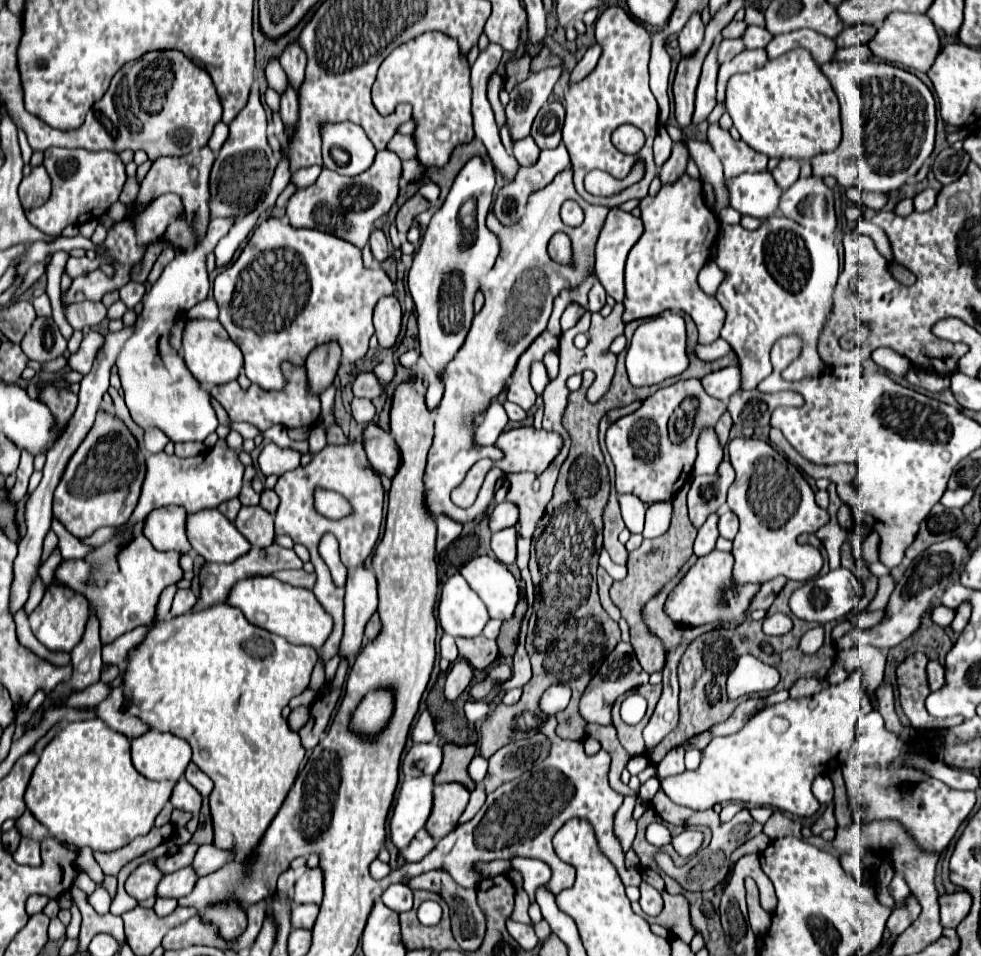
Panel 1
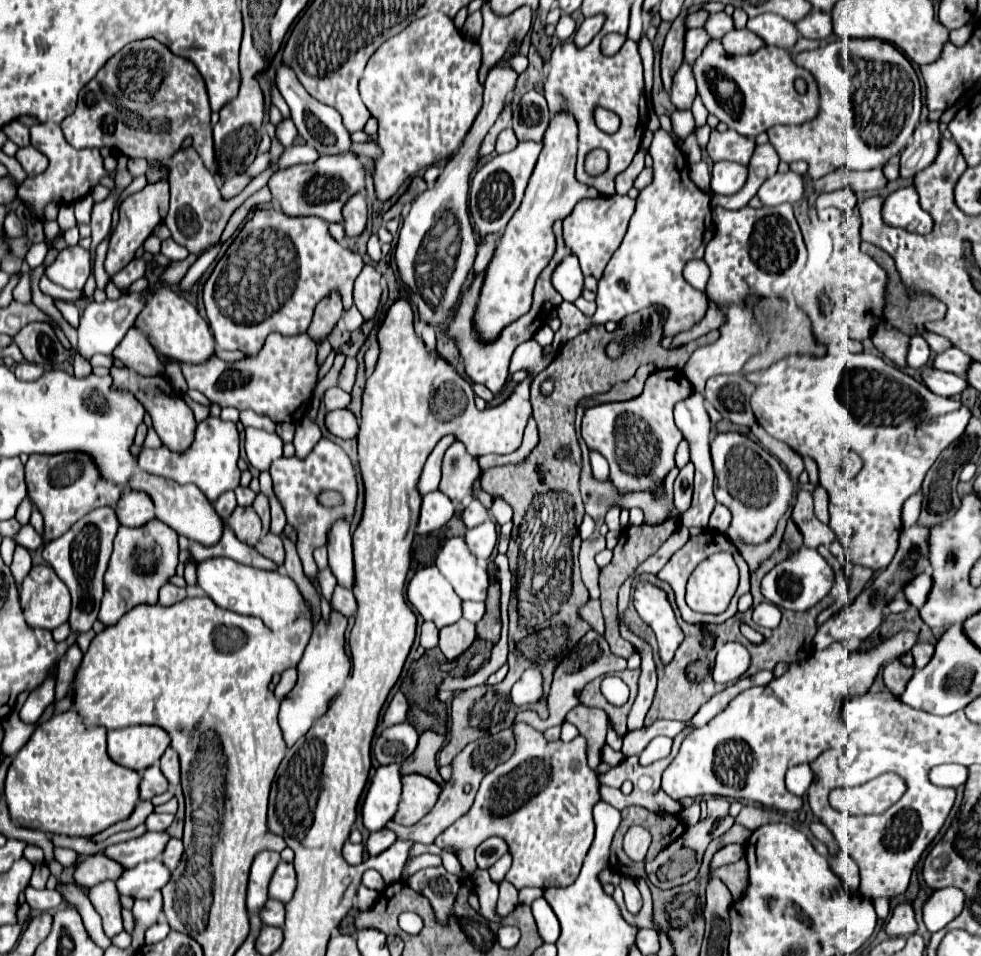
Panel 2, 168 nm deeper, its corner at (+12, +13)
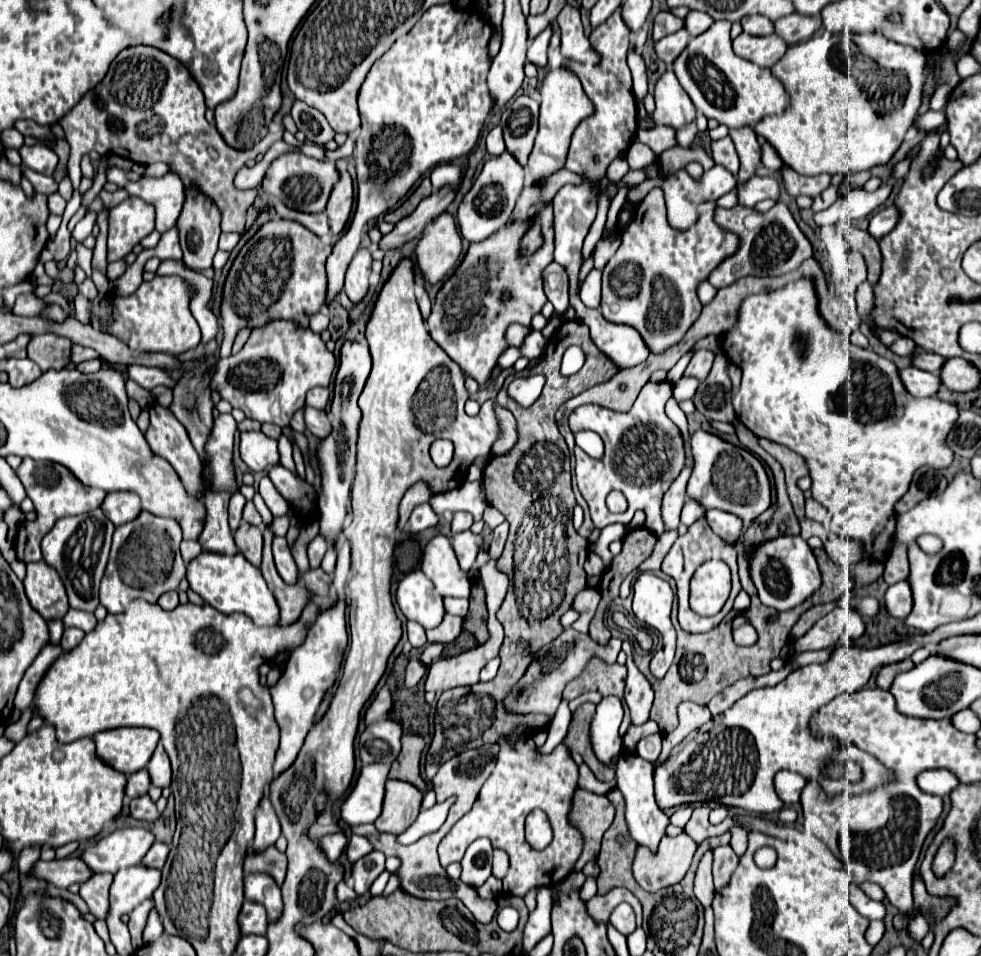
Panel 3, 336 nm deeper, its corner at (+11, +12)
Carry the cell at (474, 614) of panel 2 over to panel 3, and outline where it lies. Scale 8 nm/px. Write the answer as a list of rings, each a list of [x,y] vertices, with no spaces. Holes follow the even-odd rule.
[[[445,597],[445,611],[447,611],[447,613],[453,613],[453,615],[459,615],[459,617],[465,617],[465,615],[467,615],[467,607],[469,607],[469,601],[467,601],[467,599]]]

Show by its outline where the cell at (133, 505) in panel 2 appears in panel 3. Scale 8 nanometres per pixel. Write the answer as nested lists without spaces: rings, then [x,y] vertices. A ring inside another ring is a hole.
[[[107,493],[101,503],[103,513],[113,525],[123,525],[129,519],[135,519],[141,511],[141,503],[133,493]]]

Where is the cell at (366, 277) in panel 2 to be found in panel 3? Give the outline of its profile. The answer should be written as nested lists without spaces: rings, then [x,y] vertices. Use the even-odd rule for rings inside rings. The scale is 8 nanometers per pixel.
[[[359,247],[353,261],[347,267],[345,273],[345,293],[347,297],[357,303],[365,297],[369,289],[369,275],[371,275],[371,253],[365,247]]]

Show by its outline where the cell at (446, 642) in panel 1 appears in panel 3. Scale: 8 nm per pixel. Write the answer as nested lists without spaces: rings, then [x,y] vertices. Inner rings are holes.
[[[407,621],[407,623],[405,623],[405,633],[407,633],[407,639],[409,639],[411,647],[423,647],[423,645],[427,643],[427,639],[425,639],[425,629],[423,629],[419,623]]]

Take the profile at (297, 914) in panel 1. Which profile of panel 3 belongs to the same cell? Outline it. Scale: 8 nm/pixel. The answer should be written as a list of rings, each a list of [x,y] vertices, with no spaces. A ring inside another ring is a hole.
[[[245,901],[239,911],[237,923],[239,923],[241,935],[265,935],[265,931],[267,931],[265,909],[259,903]]]

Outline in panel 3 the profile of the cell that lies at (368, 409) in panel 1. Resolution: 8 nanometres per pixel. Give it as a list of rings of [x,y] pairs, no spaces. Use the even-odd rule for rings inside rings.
[[[315,387],[307,393],[307,399],[305,399],[305,405],[309,407],[315,407],[315,409],[325,409],[329,405],[329,389],[325,387]]]

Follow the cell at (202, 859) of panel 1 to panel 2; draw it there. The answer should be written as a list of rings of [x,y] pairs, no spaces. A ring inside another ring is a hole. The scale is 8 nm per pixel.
[[[170,838],[168,846],[166,846],[164,854],[162,854],[164,864],[166,864],[170,870],[174,870],[174,868],[180,864],[182,856],[184,856],[184,844],[182,844],[182,840],[180,840],[180,838]]]

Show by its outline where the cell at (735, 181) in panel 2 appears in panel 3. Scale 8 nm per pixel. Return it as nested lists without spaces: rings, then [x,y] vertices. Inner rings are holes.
[[[711,167],[709,171],[705,171],[701,175],[701,179],[691,179],[691,176],[681,169],[677,173],[671,175],[659,175],[657,179],[646,179],[642,183],[629,189],[627,200],[631,203],[639,203],[644,199],[647,193],[654,187],[661,187],[663,195],[665,195],[665,203],[667,203],[667,219],[671,223],[671,227],[685,231],[691,225],[695,225],[695,221],[699,219],[699,207],[707,201],[717,201],[719,197],[723,197],[725,193],[729,193],[733,187],[737,185],[735,177],[729,175],[729,171],[725,171],[725,167]]]

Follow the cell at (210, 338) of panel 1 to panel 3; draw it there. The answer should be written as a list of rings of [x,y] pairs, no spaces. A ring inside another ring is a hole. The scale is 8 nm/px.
[[[155,277],[149,283],[141,283],[139,289],[127,297],[111,295],[111,317],[113,325],[105,329],[107,333],[125,341],[131,349],[149,351],[149,353],[171,353],[179,355],[183,351],[195,349],[201,341],[199,325],[189,311],[193,289],[181,277]]]

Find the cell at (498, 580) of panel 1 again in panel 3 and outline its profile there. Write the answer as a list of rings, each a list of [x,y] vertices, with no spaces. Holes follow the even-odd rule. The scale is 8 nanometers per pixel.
[[[435,535],[423,549],[421,571],[433,581],[435,589],[443,597],[469,597],[471,581],[467,573],[457,567],[457,559],[453,555],[453,547],[449,545],[449,537]]]

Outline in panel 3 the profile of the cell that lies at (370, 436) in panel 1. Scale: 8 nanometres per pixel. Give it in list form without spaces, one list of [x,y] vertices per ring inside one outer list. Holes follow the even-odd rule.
[[[305,407],[305,427],[315,437],[323,439],[323,435],[329,435],[329,419],[327,419],[325,411]]]

